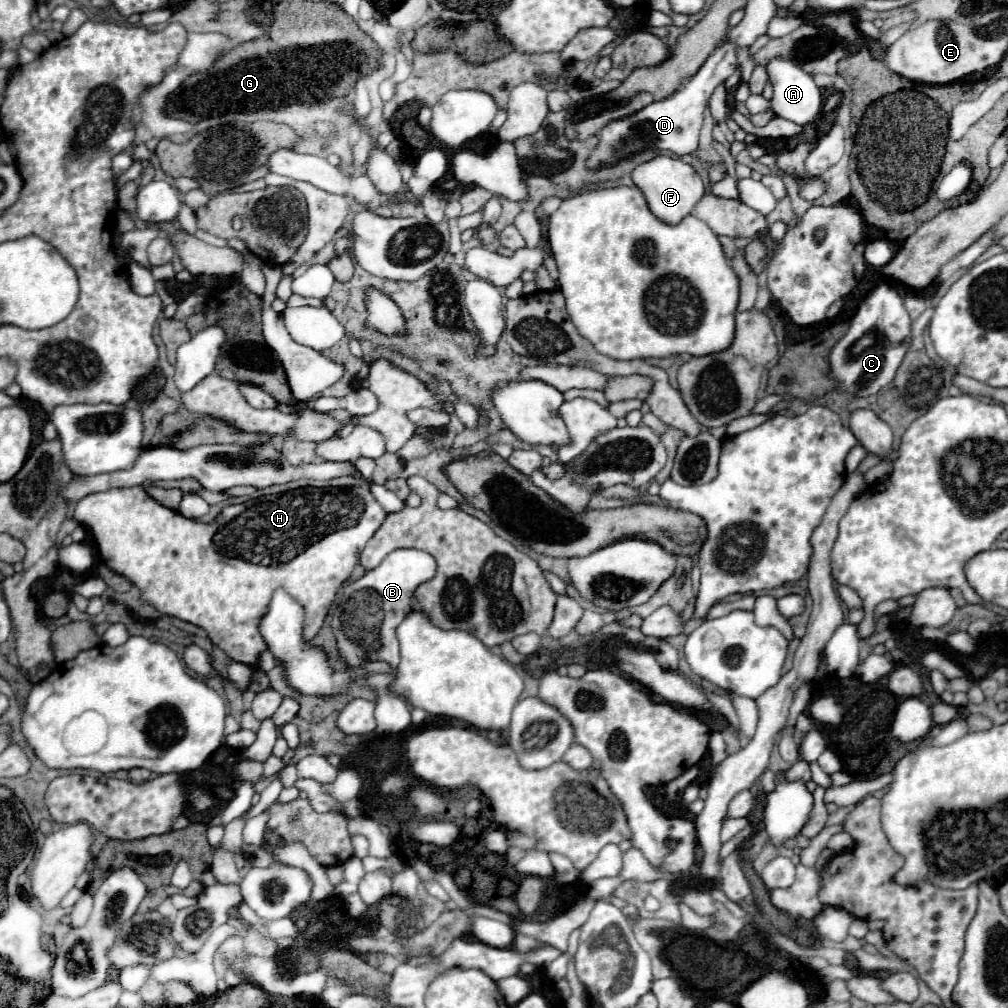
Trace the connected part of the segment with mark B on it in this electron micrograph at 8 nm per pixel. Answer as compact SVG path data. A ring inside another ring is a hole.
M393 550L375 570L369 570L361 580L345 584L343 602L339 602L339 616L335 616L331 622L341 660L345 664L355 666L363 658L387 660L393 666L399 664L399 642L395 638L395 626L407 612L413 610L415 588L431 580L431 576L435 576L435 568L435 558L423 550Z

